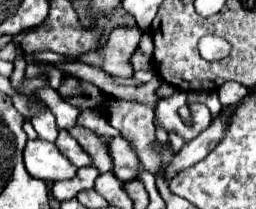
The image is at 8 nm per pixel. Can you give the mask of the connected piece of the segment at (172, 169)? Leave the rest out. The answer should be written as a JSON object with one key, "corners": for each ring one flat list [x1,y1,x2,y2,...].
{"corners":[[232,106,224,108,222,116,218,120,212,120,212,126,208,126,208,130,204,130,194,140,186,142,182,150,174,154,172,162,166,166,166,172,164,172,166,180,172,180,180,170,190,168,196,162,200,162,200,158,204,158,216,146,216,142,220,142,220,138,224,136,224,118,228,118,228,110,232,110]]}

